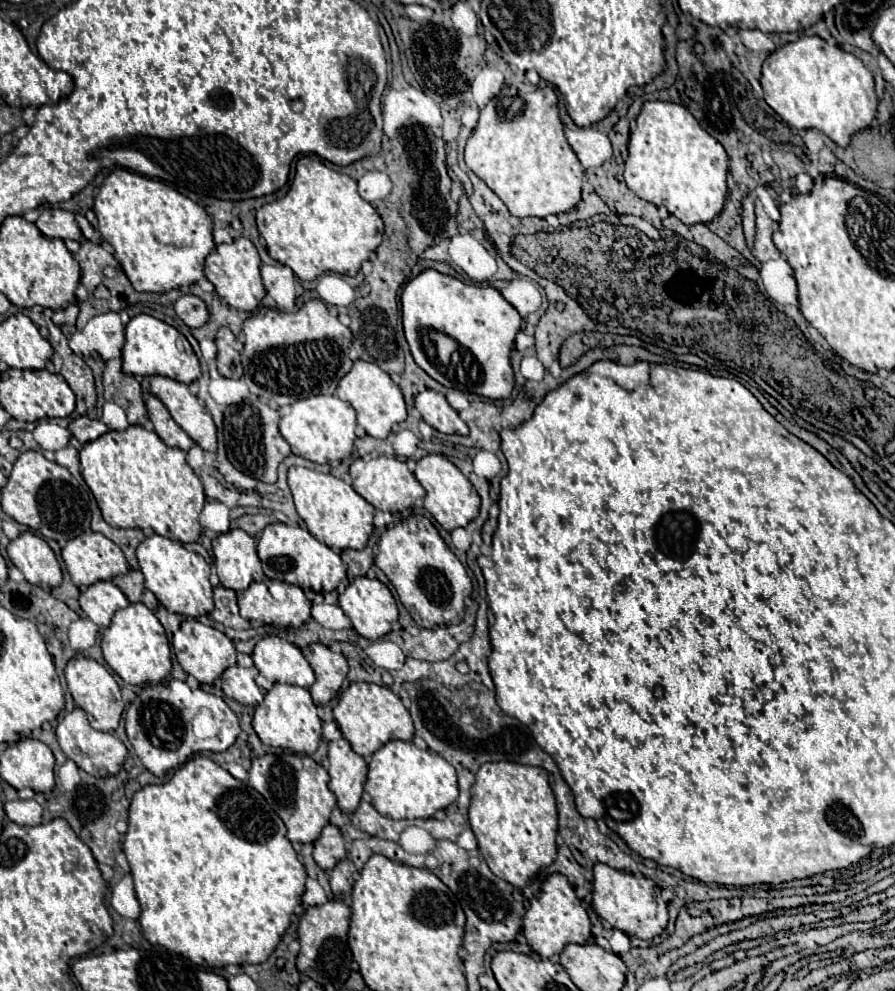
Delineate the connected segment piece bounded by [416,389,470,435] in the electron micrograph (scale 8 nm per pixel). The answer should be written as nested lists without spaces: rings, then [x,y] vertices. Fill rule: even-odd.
[[[432,389],[422,391],[416,395],[416,409],[420,411],[422,419],[438,429],[440,433],[452,433],[452,435],[468,435],[468,425],[460,419],[458,411],[446,401],[442,393],[436,393]]]

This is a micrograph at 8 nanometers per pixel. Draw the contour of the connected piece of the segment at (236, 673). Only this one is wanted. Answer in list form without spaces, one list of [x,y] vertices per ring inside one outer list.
[[[228,667],[222,673],[222,691],[226,697],[236,699],[242,705],[258,705],[262,701],[262,691],[256,685],[256,675],[258,669],[256,667]]]

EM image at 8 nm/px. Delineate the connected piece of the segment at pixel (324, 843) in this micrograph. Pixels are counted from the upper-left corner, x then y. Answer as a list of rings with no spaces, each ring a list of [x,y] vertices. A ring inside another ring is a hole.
[[[328,823],[322,829],[320,837],[314,841],[314,861],[322,869],[332,869],[344,857],[346,857],[346,847],[344,847],[342,833],[336,825]]]

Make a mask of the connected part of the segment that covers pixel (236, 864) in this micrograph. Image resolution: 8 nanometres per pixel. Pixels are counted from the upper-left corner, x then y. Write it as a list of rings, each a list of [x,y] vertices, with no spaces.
[[[194,757],[178,769],[170,781],[160,785],[146,785],[140,791],[134,793],[130,809],[128,809],[128,831],[124,835],[122,851],[130,863],[130,871],[134,877],[134,891],[142,907],[140,925],[142,933],[152,945],[162,945],[168,951],[174,951],[186,959],[190,959],[198,967],[224,967],[224,965],[244,965],[244,963],[264,963],[270,953],[276,949],[278,941],[290,927],[290,917],[294,913],[294,907],[302,903],[304,893],[304,881],[306,881],[306,869],[298,861],[296,851],[292,849],[292,843],[286,839],[286,827],[282,819],[274,813],[274,809],[268,805],[268,801],[250,789],[246,783],[234,779],[226,769],[222,769],[218,763],[214,763],[208,757]]]

